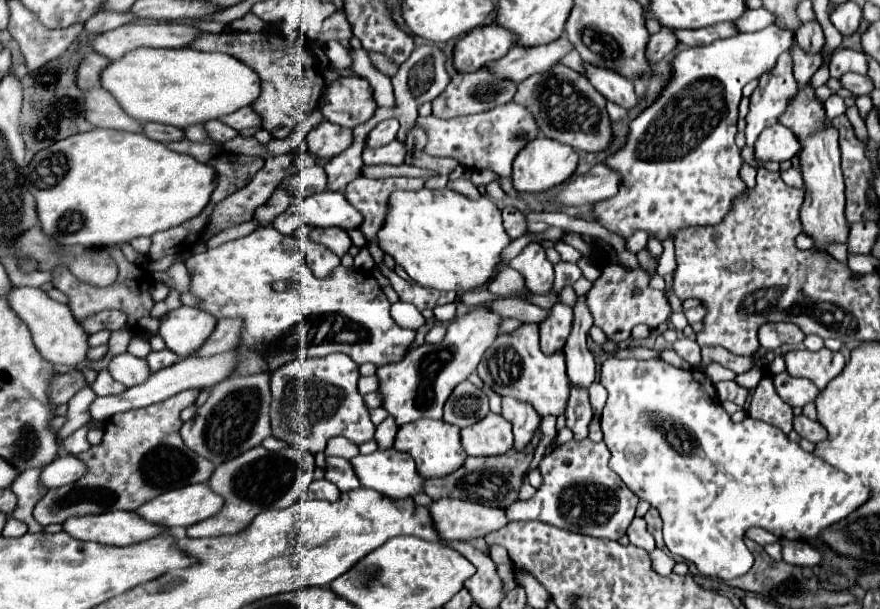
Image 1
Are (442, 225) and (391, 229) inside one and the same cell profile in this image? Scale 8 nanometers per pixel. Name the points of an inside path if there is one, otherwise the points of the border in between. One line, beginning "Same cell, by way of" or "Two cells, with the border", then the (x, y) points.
Same cell, by way of (429, 243)

